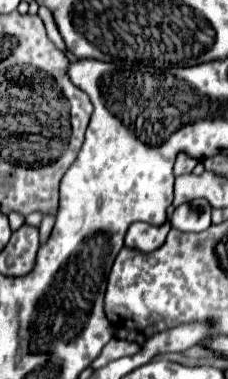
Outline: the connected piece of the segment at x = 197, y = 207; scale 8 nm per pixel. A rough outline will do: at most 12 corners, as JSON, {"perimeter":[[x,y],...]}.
{"perimeter":[[193,199],[175,209],[171,225],[179,231],[205,231],[211,205]]}

